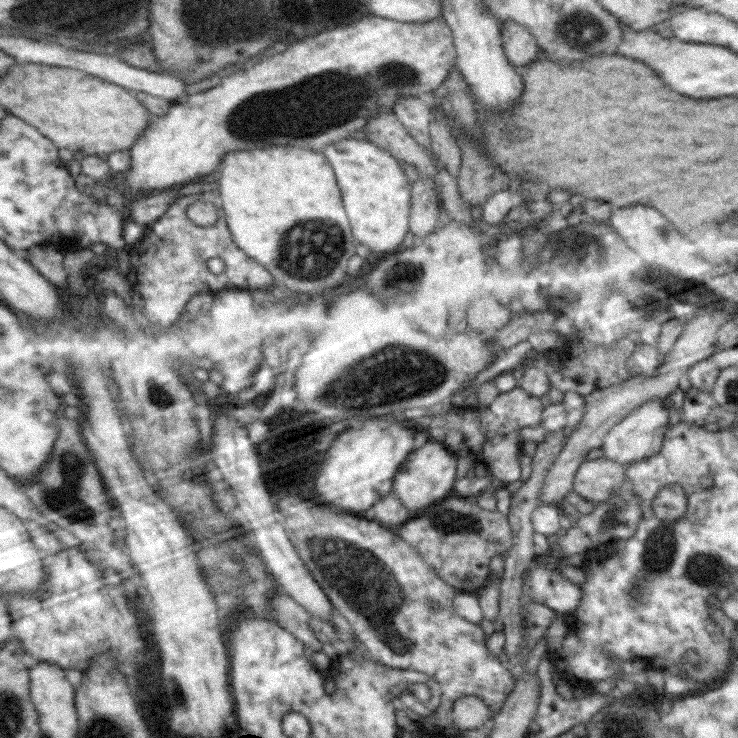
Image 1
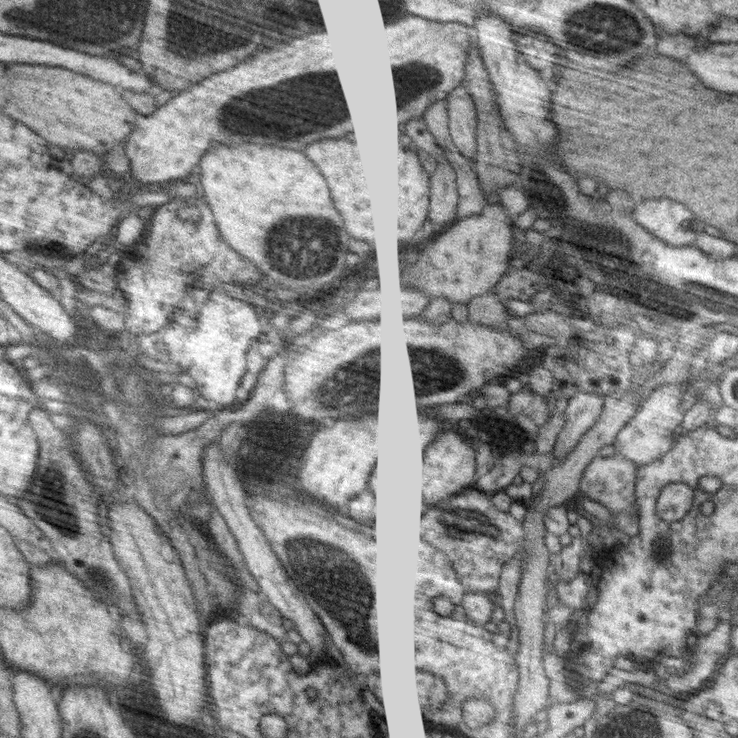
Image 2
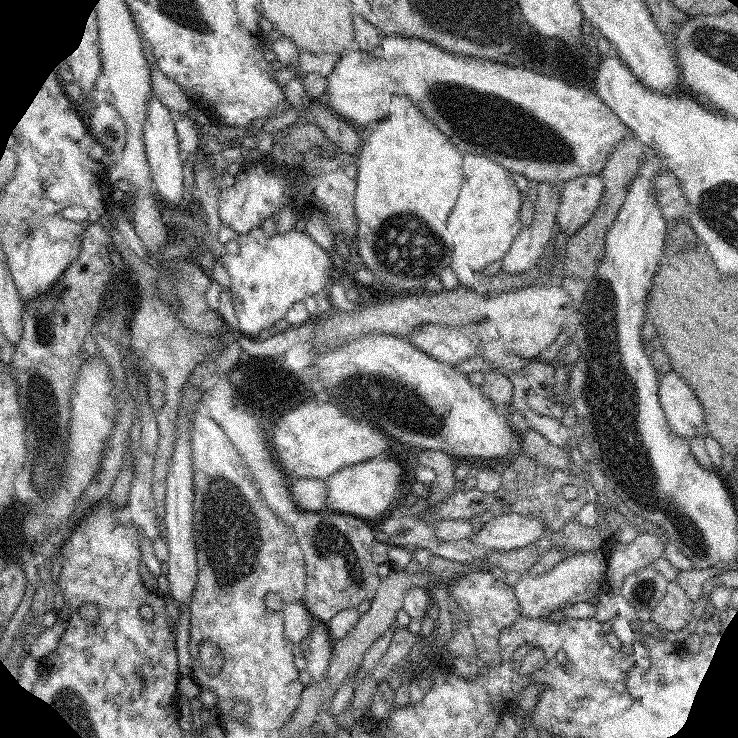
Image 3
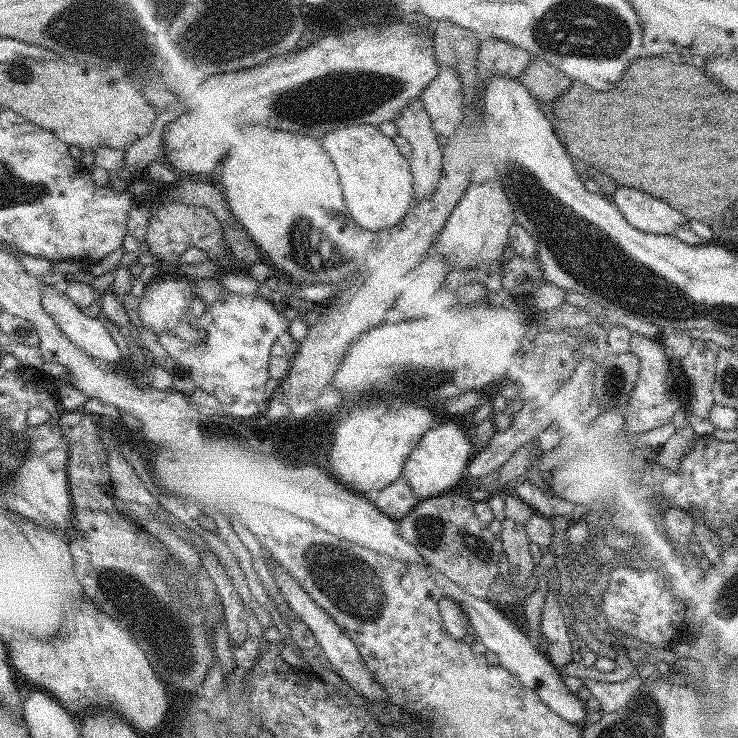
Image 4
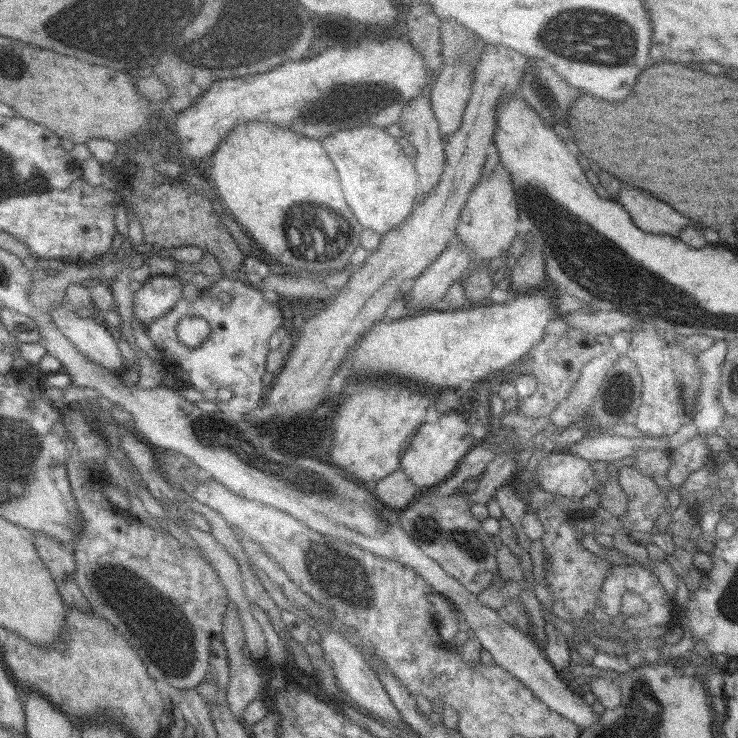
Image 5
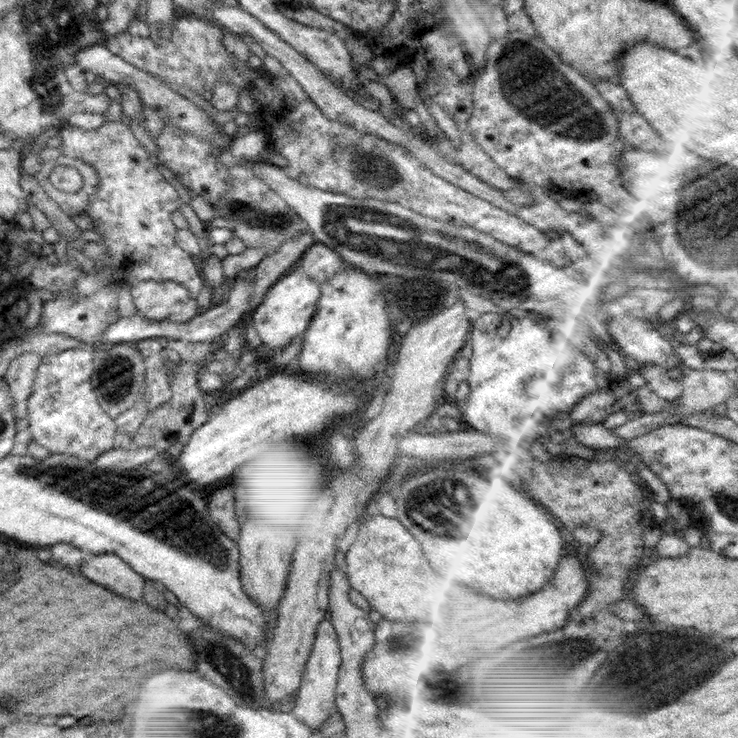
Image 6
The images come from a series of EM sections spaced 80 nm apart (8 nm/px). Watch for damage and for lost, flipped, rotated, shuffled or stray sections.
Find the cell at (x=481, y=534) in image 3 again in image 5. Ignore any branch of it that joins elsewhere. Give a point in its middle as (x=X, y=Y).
(x=577, y=405)

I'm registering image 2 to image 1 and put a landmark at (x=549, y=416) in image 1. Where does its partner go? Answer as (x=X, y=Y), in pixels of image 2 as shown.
(x=559, y=415)

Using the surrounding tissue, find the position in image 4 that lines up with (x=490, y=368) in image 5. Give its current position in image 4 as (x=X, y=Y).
(x=498, y=370)

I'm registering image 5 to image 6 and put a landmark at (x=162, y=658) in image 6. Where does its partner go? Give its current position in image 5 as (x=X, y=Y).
(x=612, y=118)

